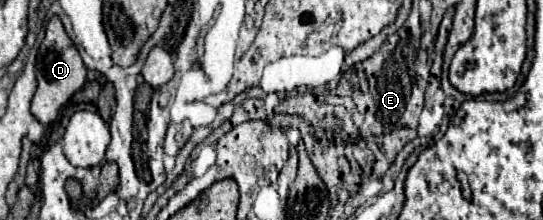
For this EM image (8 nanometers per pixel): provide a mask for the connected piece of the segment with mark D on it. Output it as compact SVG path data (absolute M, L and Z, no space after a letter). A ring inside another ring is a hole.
M52 17L48 27L46 27L46 37L40 45L40 53L38 53L38 89L34 93L32 99L32 115L42 123L42 125L52 125L62 109L62 105L84 87L86 83L86 67L74 47L74 43L70 41L70 37L66 35L62 21L58 17Z

